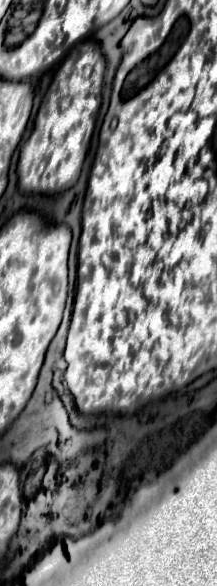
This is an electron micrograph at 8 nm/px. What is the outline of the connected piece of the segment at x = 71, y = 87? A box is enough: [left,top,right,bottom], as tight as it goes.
[17,40,105,194]

